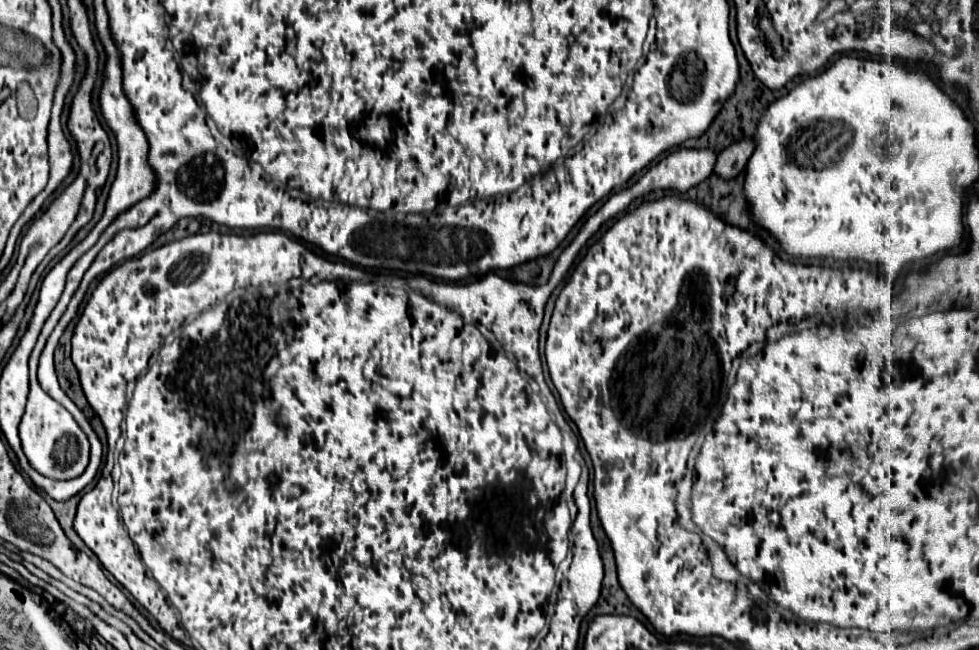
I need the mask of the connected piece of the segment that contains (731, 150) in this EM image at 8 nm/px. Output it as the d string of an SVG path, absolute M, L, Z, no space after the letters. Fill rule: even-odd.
M752 139L736 141L734 145L730 145L730 147L726 147L724 151L718 153L714 173L718 173L718 177L726 177L726 179L738 177L744 171L752 151L754 151Z

